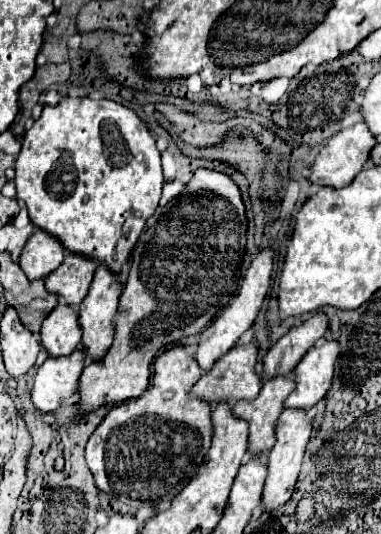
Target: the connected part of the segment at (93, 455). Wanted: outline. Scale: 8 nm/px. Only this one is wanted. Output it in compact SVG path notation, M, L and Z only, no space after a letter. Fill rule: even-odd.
M173 346L169 352L161 354L153 362L153 386L149 386L139 398L125 400L117 404L115 410L109 410L85 448L87 466L101 492L117 496L131 508L155 506L157 510L165 510L169 506L173 496L177 496L177 492L181 492L181 488L193 478L193 472L197 472L197 464L203 462L205 450L209 450L211 444L211 408L203 400L189 398L189 390L199 378L199 364L191 356L187 356L185 348ZM145 416L153 416L155 422L133 422Z

